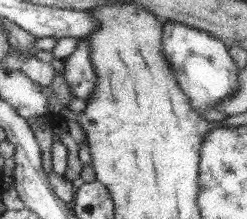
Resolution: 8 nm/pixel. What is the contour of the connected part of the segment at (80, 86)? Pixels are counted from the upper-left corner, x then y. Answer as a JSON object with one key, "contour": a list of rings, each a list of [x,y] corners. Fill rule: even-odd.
{"contour":[[[84,37],[78,41],[75,52],[63,60],[65,63],[64,80],[67,81],[71,92],[77,98],[87,101],[95,90],[97,73],[90,60],[90,40]]]}

